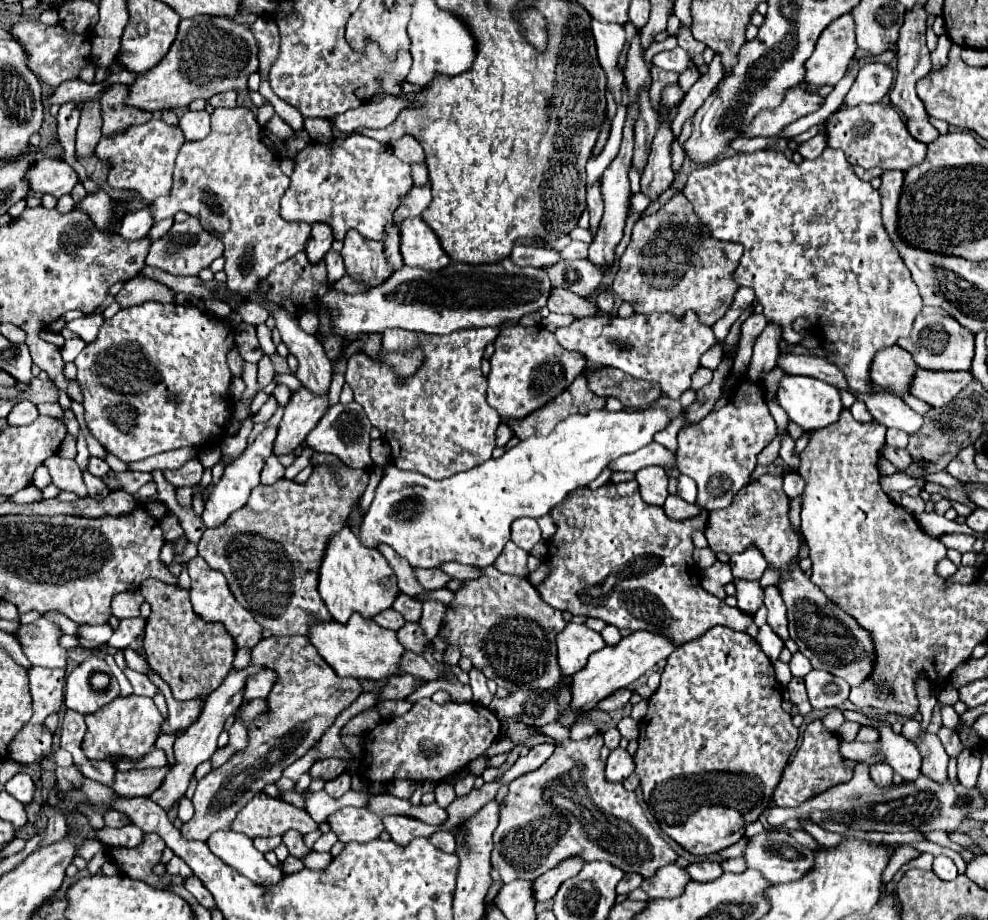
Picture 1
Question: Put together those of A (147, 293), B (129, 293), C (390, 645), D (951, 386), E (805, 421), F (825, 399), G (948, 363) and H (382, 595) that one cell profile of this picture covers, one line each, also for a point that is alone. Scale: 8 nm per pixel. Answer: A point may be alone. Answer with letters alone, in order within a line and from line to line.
A B
C
D
E F
G
H

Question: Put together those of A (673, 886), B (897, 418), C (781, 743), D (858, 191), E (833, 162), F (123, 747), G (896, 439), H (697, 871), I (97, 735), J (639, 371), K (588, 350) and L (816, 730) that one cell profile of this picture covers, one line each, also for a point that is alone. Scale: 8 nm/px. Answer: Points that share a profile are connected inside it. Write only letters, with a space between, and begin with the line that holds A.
A
B
C
D E
F I
G
H
J K
L

